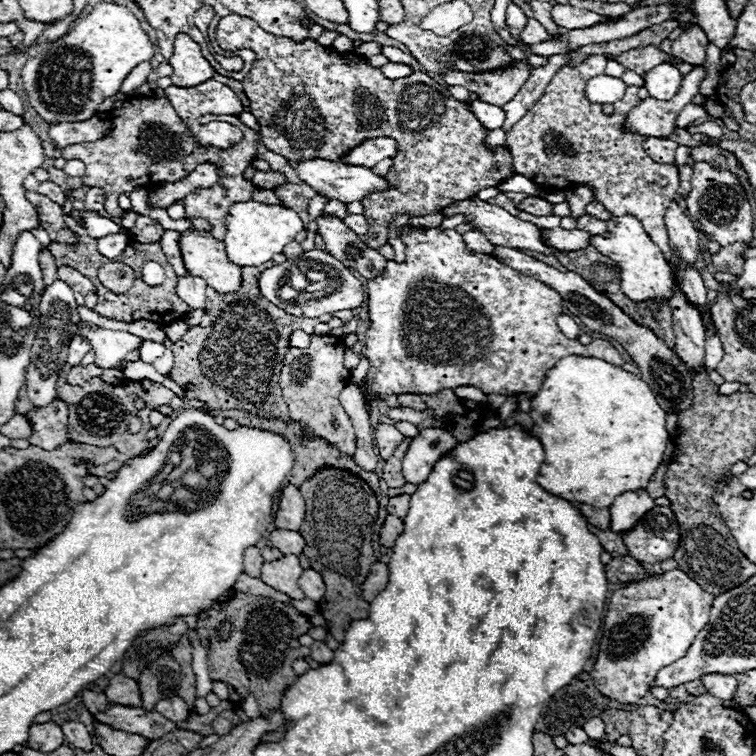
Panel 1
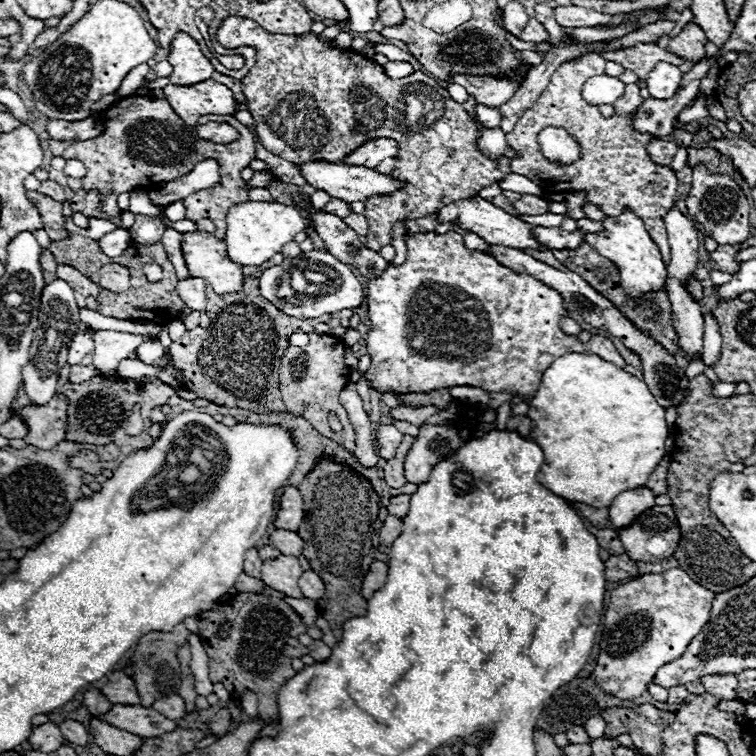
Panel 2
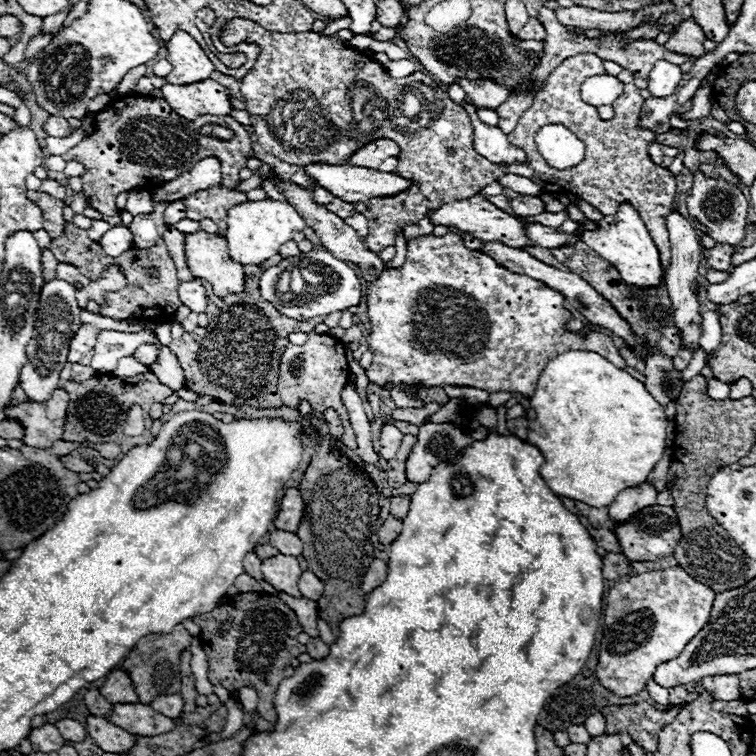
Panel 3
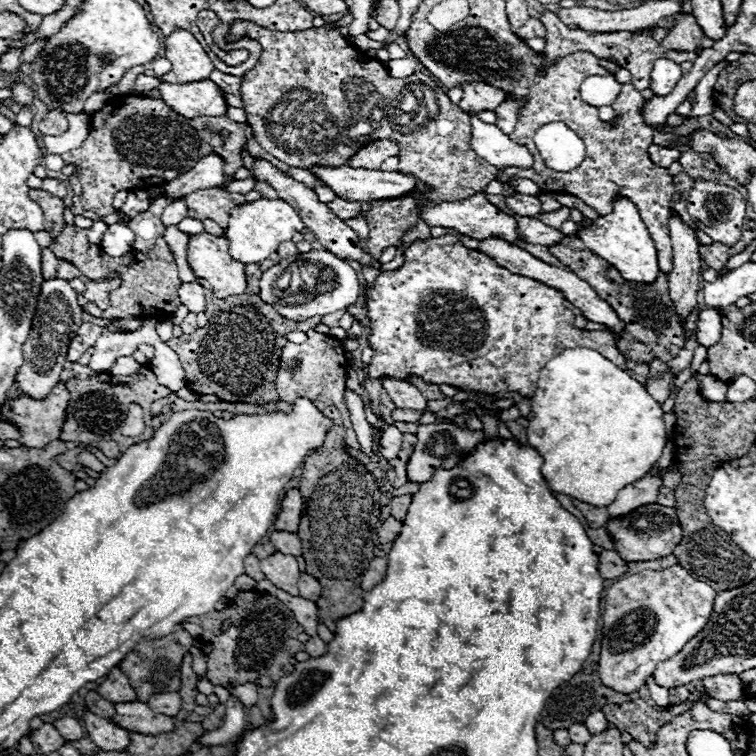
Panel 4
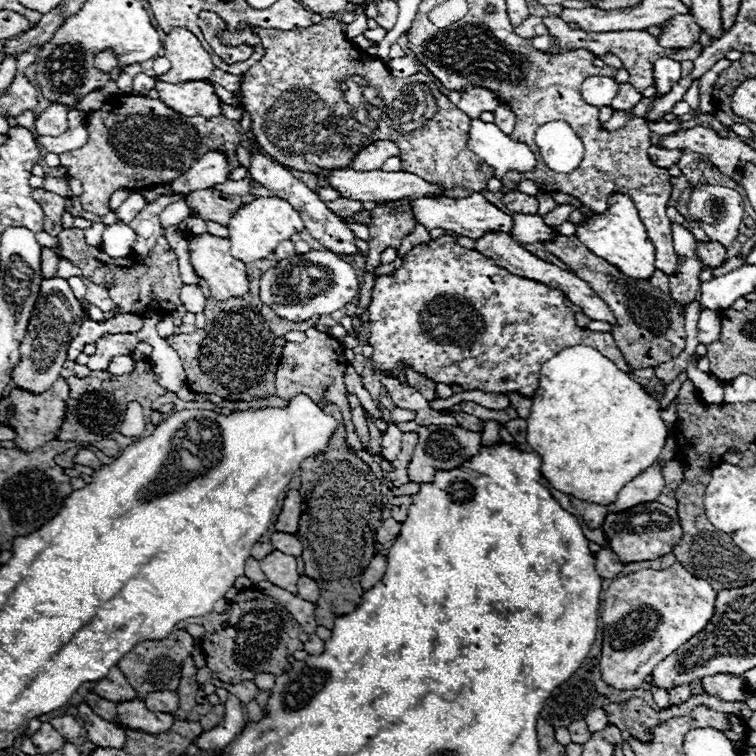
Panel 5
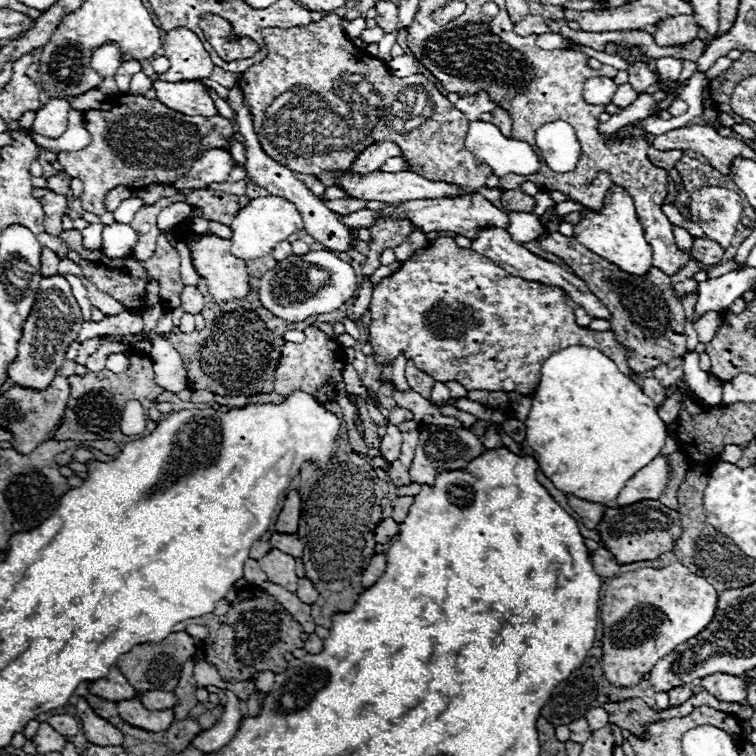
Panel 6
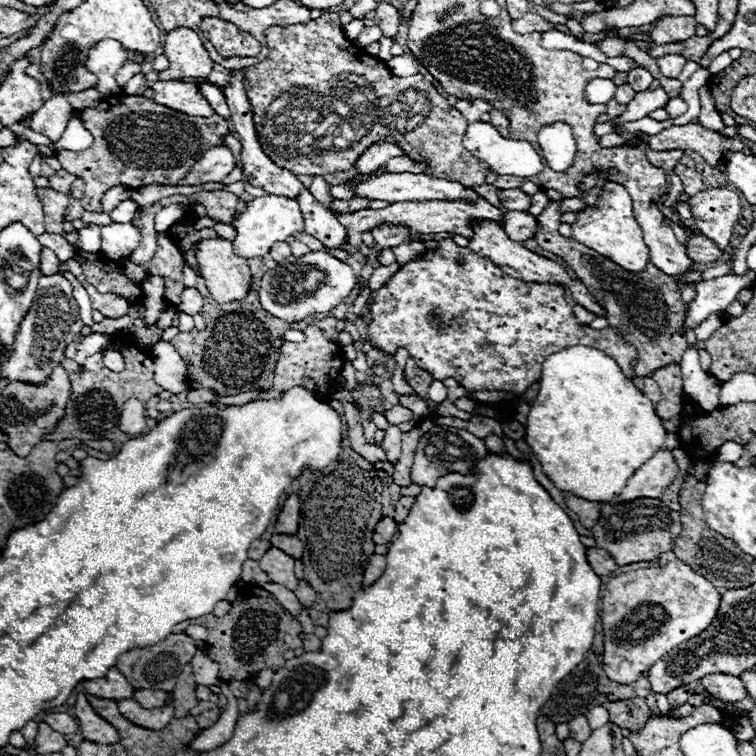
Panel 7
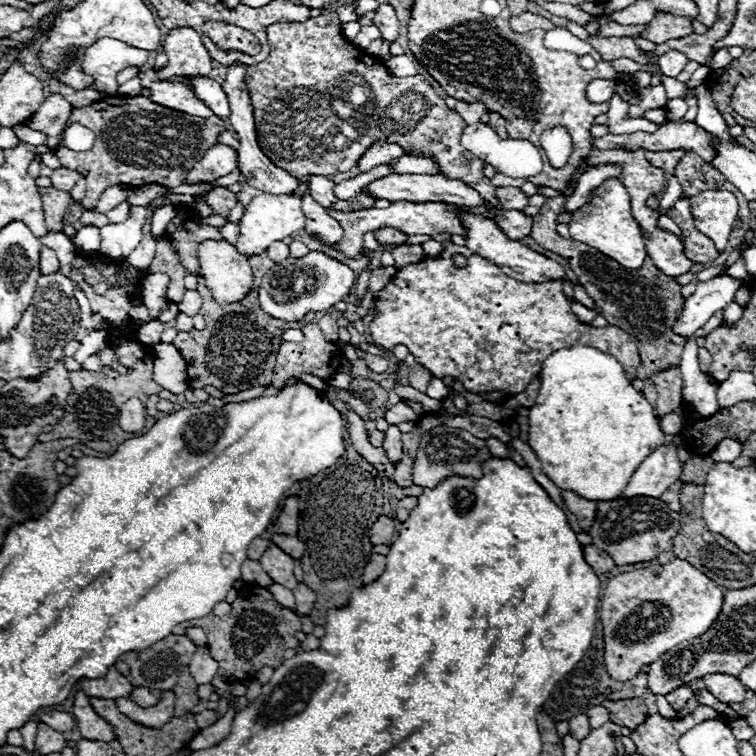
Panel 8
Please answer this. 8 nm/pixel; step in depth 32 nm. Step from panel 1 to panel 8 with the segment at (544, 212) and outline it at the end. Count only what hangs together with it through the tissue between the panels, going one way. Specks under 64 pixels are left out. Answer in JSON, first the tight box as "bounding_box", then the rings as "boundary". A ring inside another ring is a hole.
{"bounding_box":[496,188,528,210],"boundary":[[[496,188],[496,196],[504,210],[524,210],[528,196],[520,188]]]}

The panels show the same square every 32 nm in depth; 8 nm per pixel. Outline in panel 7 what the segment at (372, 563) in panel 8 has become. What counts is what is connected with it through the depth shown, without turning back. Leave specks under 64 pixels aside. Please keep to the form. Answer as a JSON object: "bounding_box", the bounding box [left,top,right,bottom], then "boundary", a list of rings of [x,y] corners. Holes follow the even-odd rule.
{"bounding_box":[362,554,386,586],"boundary":[[[374,554],[374,556],[370,556],[370,562],[368,562],[366,572],[364,572],[364,576],[362,576],[362,586],[370,586],[370,584],[374,584],[374,582],[382,576],[384,570],[386,570],[386,558],[384,558],[382,554]]]}

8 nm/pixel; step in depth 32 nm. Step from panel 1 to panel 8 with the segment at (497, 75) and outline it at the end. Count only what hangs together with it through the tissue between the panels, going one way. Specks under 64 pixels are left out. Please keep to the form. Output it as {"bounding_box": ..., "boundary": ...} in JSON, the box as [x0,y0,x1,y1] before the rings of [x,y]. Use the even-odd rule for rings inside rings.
{"bounding_box":[454,101,488,124],"boundary":[[[457,101],[454,110],[458,110],[458,114],[466,120],[466,124],[476,124],[482,118],[482,114],[488,112],[488,108],[480,102],[470,104],[470,102]]]}

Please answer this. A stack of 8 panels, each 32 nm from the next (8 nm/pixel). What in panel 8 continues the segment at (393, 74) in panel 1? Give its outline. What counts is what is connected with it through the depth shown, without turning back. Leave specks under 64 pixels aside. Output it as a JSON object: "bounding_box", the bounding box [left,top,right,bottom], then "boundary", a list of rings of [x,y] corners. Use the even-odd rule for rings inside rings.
{"bounding_box":[386,54,420,78],"boundary":[[[402,54],[402,56],[392,56],[390,60],[386,60],[386,68],[390,70],[390,74],[406,78],[406,76],[418,74],[420,64],[412,54]]]}

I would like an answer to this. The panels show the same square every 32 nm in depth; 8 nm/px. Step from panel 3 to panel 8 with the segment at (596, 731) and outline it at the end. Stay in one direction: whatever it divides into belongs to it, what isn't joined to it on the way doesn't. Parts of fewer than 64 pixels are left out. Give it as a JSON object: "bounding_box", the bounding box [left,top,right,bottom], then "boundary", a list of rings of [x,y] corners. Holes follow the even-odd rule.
{"bounding_box":[586,706,608,728],"boundary":[[[594,706],[594,708],[590,708],[590,710],[586,712],[586,716],[588,716],[592,728],[600,728],[602,724],[608,722],[608,710],[606,710],[604,706]]]}

